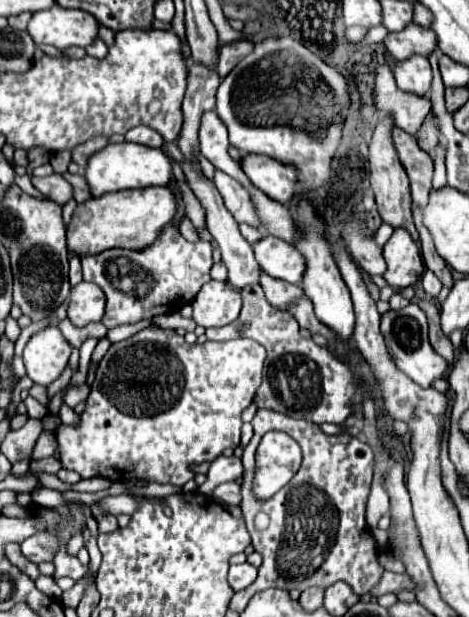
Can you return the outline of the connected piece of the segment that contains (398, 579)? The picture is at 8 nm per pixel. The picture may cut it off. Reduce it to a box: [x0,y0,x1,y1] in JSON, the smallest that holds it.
[370,572,412,596]

